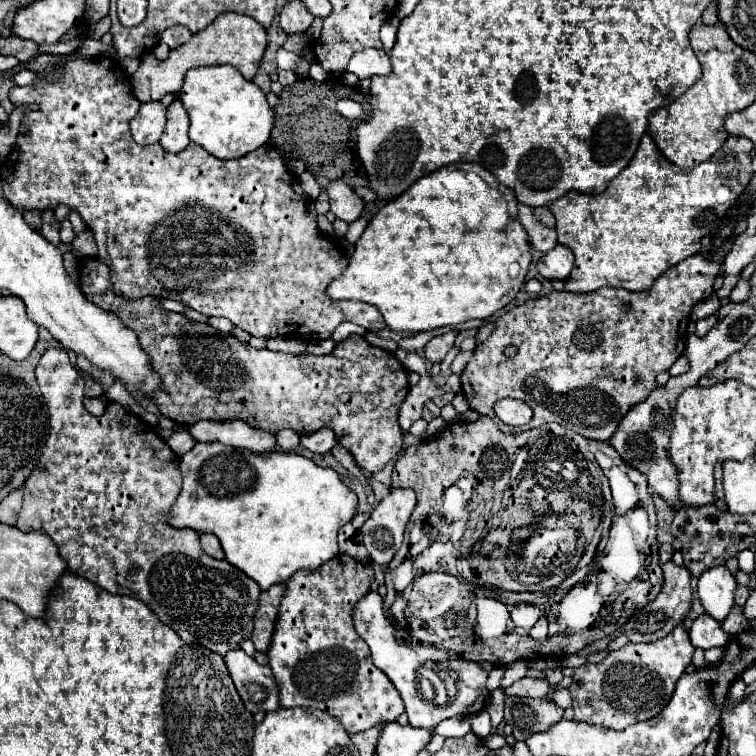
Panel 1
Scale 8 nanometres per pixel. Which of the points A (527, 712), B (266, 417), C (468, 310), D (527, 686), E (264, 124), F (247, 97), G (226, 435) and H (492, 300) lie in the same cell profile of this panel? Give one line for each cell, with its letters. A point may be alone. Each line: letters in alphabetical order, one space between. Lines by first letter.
A
B
C H
D
E F
G

